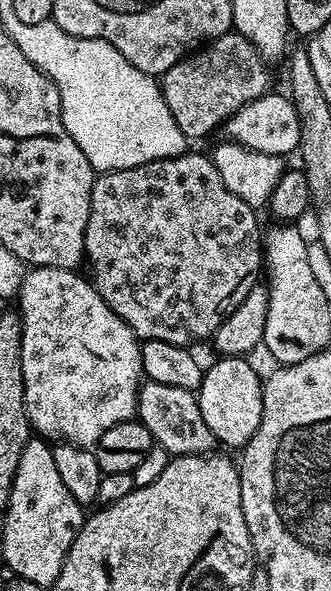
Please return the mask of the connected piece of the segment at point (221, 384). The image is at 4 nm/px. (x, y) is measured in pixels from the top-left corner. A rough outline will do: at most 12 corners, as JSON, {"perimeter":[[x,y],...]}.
{"perimeter":[[220,357],[196,393],[221,446],[243,450],[262,423],[262,377]]}

